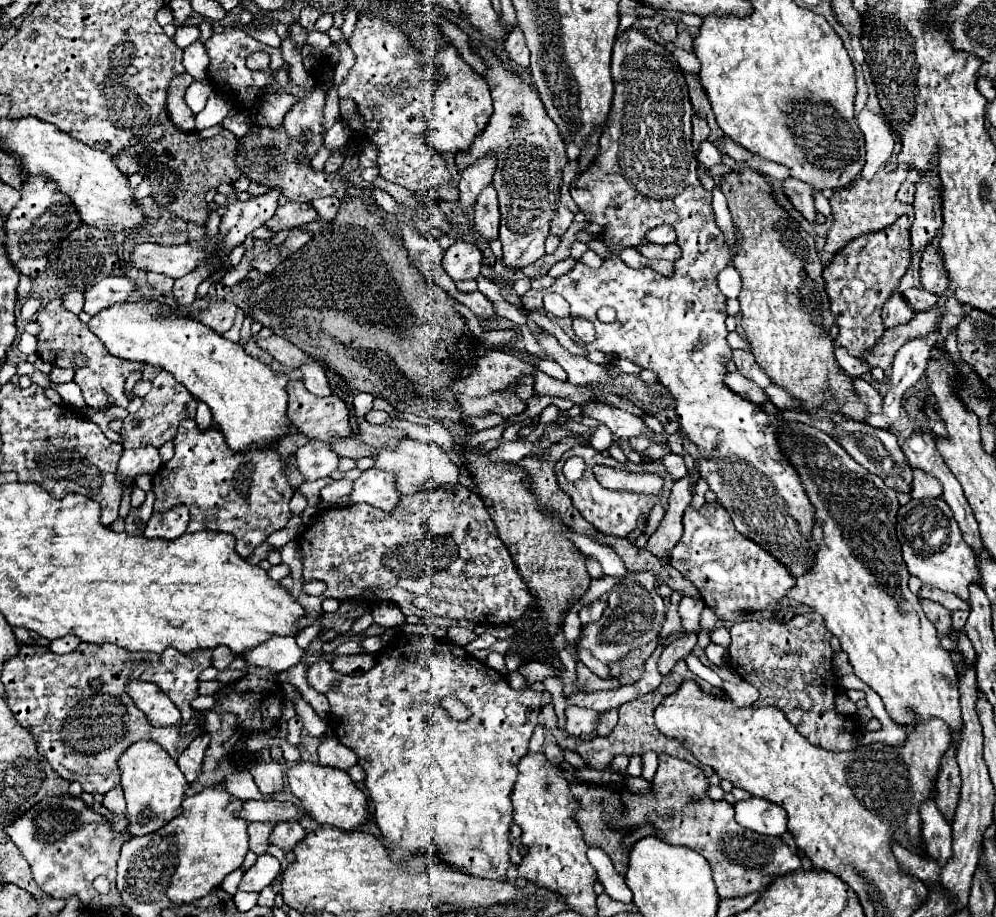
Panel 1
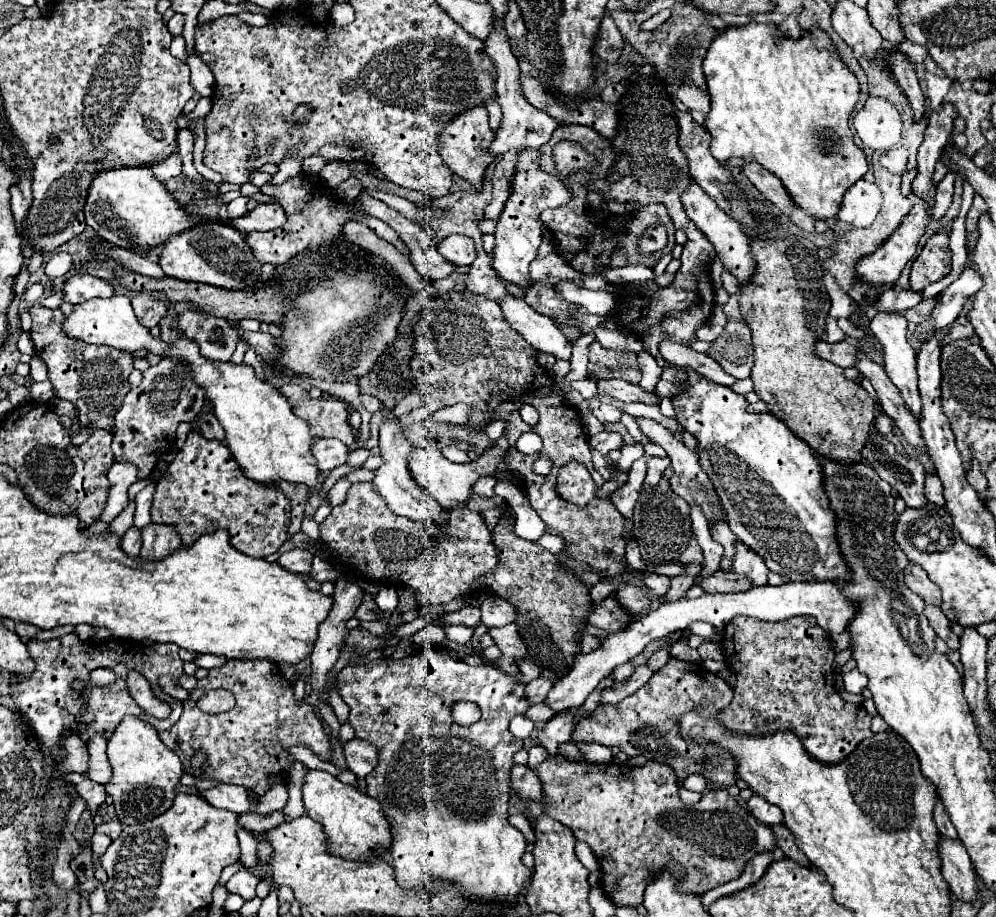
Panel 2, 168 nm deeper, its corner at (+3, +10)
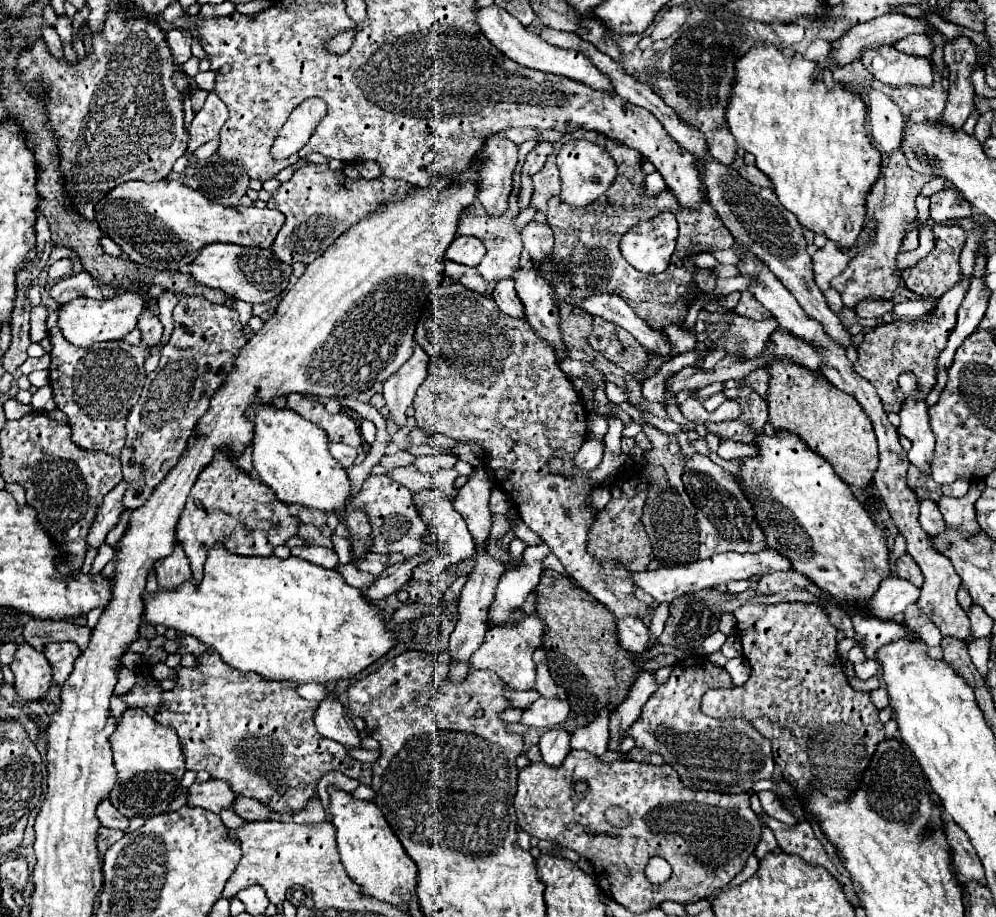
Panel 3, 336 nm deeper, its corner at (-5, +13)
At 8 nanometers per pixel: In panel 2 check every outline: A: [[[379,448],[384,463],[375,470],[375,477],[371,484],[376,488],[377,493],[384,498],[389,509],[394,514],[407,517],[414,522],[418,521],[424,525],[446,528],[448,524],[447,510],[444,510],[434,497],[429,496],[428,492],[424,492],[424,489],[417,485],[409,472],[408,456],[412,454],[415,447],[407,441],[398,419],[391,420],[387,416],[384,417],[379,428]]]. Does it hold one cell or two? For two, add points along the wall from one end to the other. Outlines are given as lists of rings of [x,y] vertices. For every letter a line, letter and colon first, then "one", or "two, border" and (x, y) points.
A: one

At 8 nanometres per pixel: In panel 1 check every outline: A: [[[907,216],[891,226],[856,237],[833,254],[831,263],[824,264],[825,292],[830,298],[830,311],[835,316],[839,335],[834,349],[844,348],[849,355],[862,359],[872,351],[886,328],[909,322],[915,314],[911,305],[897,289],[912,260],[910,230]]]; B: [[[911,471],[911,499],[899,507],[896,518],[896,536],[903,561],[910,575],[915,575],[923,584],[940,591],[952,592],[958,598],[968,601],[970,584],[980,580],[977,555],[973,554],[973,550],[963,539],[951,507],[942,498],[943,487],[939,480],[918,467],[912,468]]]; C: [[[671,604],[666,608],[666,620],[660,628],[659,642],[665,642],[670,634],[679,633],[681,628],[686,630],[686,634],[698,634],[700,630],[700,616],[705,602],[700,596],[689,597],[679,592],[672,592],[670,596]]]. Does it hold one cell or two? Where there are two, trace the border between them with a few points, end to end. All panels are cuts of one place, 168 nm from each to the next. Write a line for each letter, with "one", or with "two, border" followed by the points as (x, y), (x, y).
A: two, border (896, 287), (886, 298), (880, 309), (882, 323), (886, 327)
B: two, border (941, 496), (924, 497), (922, 499), (911, 498)
C: two, border (683, 595), (677, 603), (677, 612), (682, 627)

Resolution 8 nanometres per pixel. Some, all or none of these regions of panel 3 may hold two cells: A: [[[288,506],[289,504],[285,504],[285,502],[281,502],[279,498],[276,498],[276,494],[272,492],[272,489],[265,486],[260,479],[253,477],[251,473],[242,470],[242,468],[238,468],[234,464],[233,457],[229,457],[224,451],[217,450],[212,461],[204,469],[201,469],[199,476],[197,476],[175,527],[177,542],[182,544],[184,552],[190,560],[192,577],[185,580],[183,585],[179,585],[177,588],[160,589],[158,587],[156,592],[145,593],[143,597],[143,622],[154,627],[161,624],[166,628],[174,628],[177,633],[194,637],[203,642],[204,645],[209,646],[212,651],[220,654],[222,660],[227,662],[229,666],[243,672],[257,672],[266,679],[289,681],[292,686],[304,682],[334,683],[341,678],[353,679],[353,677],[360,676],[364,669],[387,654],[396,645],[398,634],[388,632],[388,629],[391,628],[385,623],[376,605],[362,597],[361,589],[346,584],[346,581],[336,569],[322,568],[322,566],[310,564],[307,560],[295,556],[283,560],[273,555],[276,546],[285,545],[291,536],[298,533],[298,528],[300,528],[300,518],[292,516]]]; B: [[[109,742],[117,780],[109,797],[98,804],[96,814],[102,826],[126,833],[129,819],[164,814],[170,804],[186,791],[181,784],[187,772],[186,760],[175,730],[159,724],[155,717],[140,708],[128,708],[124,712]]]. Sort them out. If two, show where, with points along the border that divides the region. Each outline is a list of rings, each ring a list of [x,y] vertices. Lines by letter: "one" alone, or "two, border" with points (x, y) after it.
A: two, border (273, 555), (241, 555), (217, 541), (206, 552), (200, 579), (196, 581), (192, 576)
B: two, border (109, 797), (108, 799), (111, 803), (129, 818)

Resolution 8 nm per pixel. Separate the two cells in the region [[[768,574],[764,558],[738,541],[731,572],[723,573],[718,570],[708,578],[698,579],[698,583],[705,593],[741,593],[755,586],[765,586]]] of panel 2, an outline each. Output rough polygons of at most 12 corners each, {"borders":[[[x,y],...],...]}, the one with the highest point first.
{"borders":[[[736,543],[731,572],[743,573],[753,586],[765,586],[764,558]],[[719,570],[698,579],[705,593],[741,593],[753,589],[743,573]]]}

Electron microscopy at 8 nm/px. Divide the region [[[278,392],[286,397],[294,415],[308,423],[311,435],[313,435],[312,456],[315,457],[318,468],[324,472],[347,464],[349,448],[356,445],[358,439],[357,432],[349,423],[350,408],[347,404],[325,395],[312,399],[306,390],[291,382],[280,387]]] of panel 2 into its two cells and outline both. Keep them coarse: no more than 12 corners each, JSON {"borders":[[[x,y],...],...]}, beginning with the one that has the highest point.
{"borders":[[[291,382],[278,389],[313,438],[350,448],[357,432],[345,402],[312,399]],[[313,438],[311,451],[322,472],[347,464],[339,439]]]}

